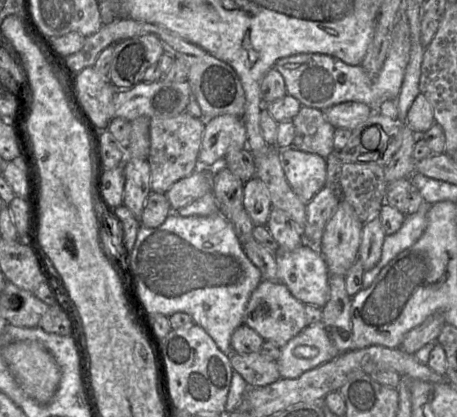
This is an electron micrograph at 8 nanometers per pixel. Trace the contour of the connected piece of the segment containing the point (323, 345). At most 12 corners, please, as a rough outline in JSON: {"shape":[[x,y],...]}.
{"shape":[[322,321],[308,324],[277,359],[298,378],[340,354]]}

